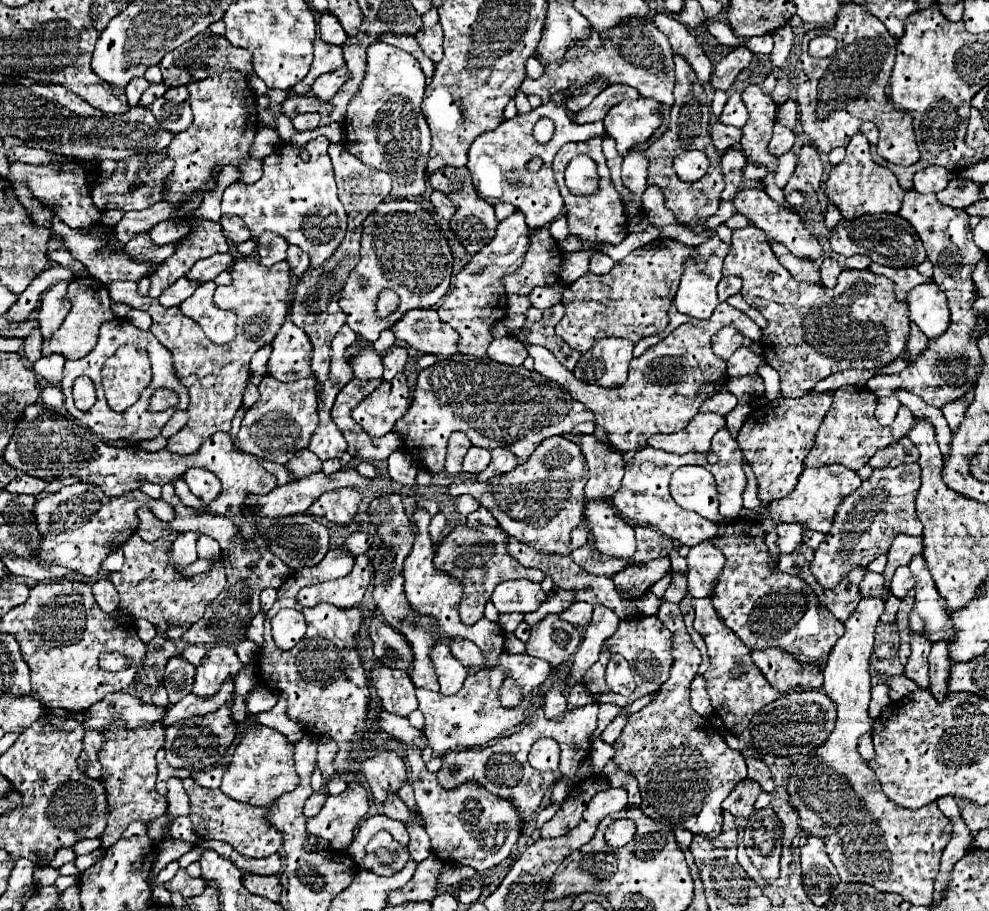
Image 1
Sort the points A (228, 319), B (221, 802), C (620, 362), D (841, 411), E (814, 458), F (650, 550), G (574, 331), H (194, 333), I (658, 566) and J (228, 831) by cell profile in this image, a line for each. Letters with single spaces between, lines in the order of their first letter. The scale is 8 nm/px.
A
B J
C
D E
F
G
H
I

